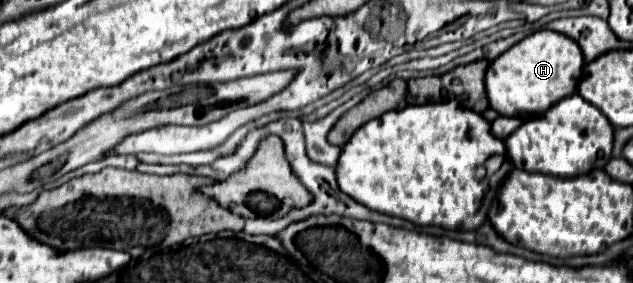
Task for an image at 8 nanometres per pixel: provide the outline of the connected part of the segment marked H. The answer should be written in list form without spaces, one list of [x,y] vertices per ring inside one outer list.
[[[551,30],[535,32],[489,64],[485,86],[491,108],[501,116],[519,116],[523,120],[535,118],[559,100],[575,94],[579,76],[583,76],[583,64],[583,52],[579,52],[575,40]]]

